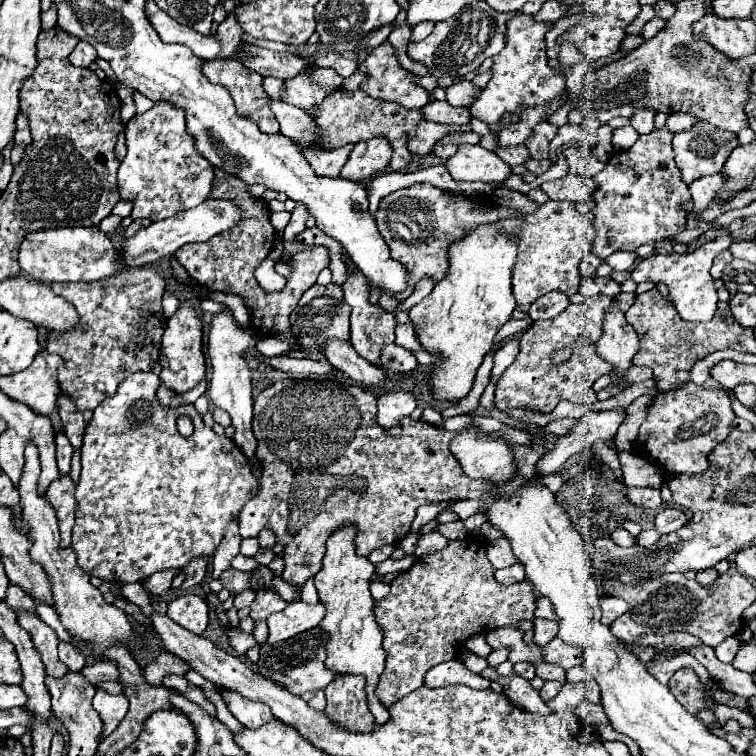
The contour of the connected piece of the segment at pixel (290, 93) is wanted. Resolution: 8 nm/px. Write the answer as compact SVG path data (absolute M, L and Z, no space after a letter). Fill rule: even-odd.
M316 67L310 71L310 75L298 75L298 79L286 81L282 95L286 103L310 113L318 113L322 99L340 89L342 81L344 79L334 69Z

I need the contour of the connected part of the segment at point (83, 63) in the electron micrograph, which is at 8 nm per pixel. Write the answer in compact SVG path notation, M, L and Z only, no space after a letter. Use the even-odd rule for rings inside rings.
M78 43L70 53L70 63L76 67L88 67L92 61L96 61L96 57L96 49L90 43Z

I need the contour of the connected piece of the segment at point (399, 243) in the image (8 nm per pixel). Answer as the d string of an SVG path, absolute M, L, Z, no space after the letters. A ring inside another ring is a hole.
M416 183L412 187L386 195L380 201L376 223L378 229L382 231L382 237L390 245L394 259L406 263L410 271L410 289L406 295L402 295L402 299L406 299L412 293L414 283L420 277L432 275L434 281L440 281L444 277L448 267L446 261L448 245L454 239L462 239L462 233L466 233L472 225L492 223L500 217L510 217L510 215L518 215L518 211L514 207L496 205L494 201L476 201L464 195L448 193L438 187L432 187L430 183Z

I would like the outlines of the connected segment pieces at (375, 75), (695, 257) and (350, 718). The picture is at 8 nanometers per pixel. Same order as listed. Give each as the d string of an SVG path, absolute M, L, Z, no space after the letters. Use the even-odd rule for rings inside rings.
M390 41L374 47L372 53L368 53L368 57L358 65L358 71L364 73L360 89L364 93L368 93L370 97L378 97L378 99L386 99L386 101L398 101L406 109L422 109L430 101L430 93L414 81L416 75L412 71L404 69L398 63L396 49L394 49L394 45Z
M720 235L714 241L704 243L702 247L698 247L692 253L670 253L670 255L652 255L648 259L642 259L636 269L632 271L632 279L636 283L642 281L654 281L654 283L666 283L672 295L672 301L676 305L676 311L680 313L680 317L684 321L710 321L716 313L716 303L718 303L718 293L716 293L716 285L714 279L710 275L710 267L712 261L718 253L726 251L732 245L732 237L730 235Z
M338 675L326 689L326 717L344 731L370 733L378 729L374 715L368 709L366 677Z

